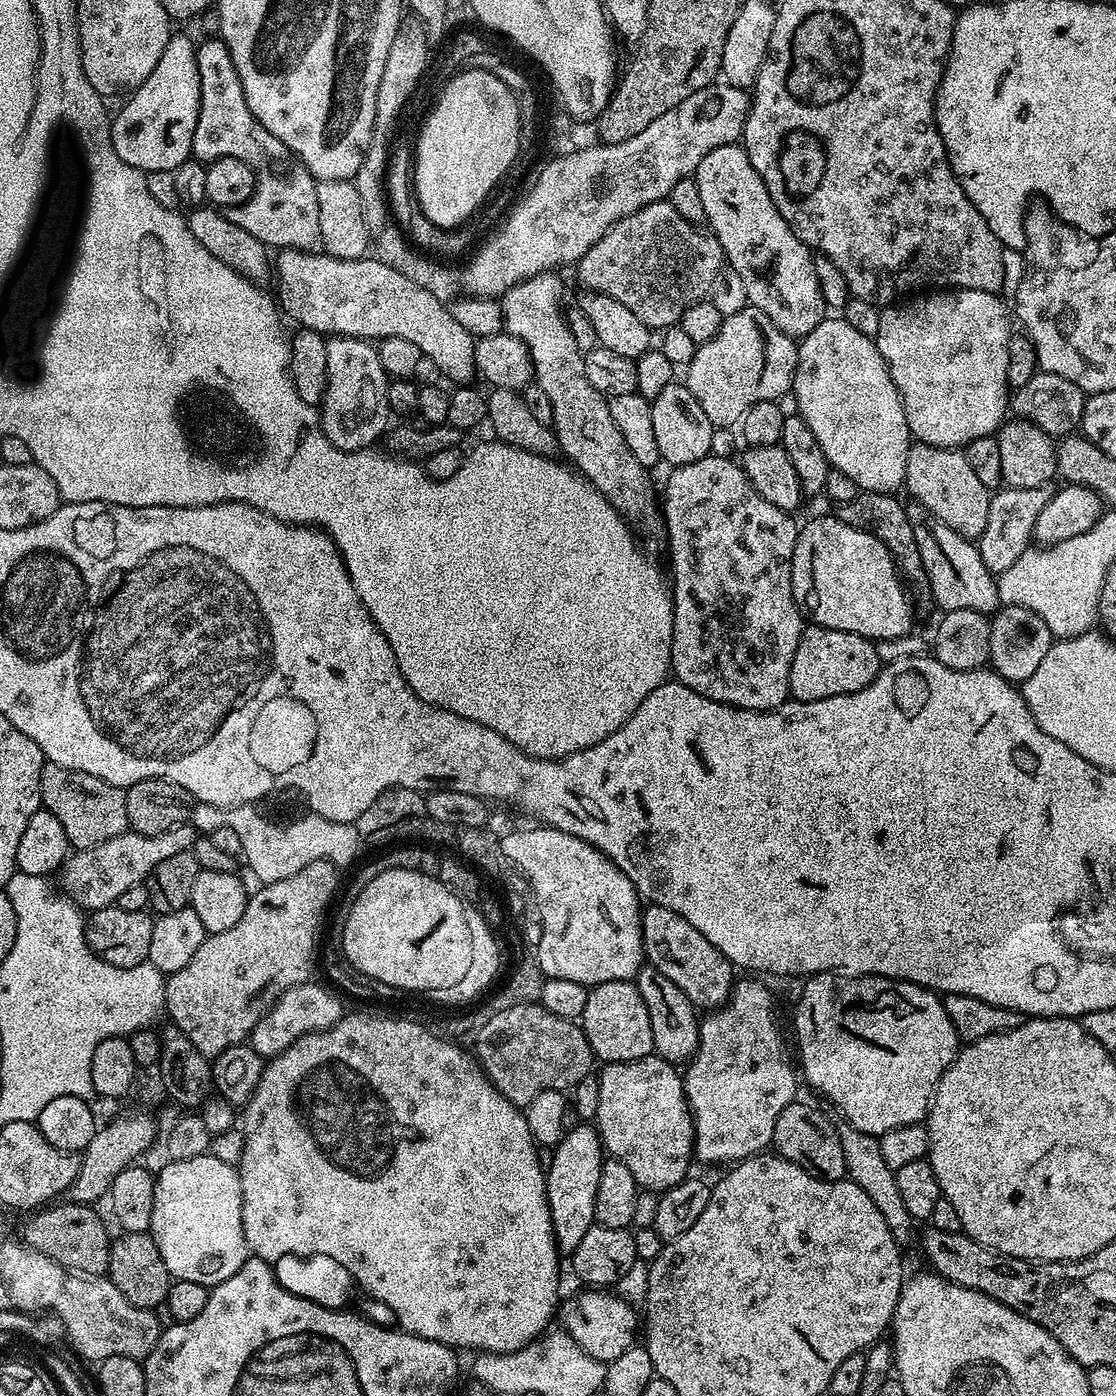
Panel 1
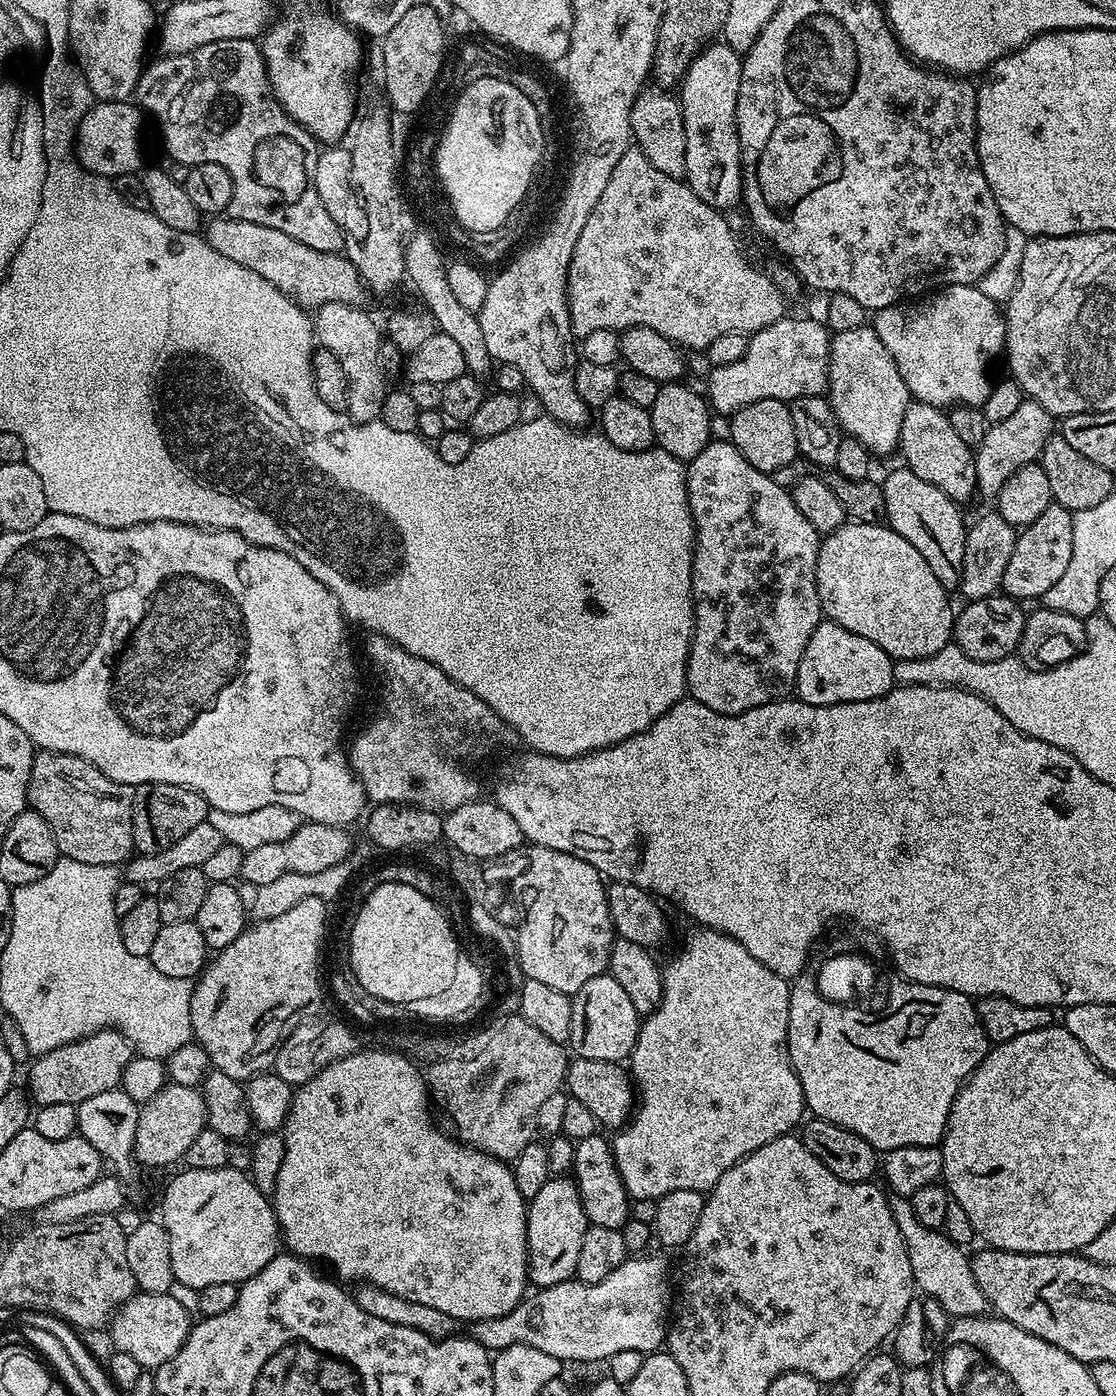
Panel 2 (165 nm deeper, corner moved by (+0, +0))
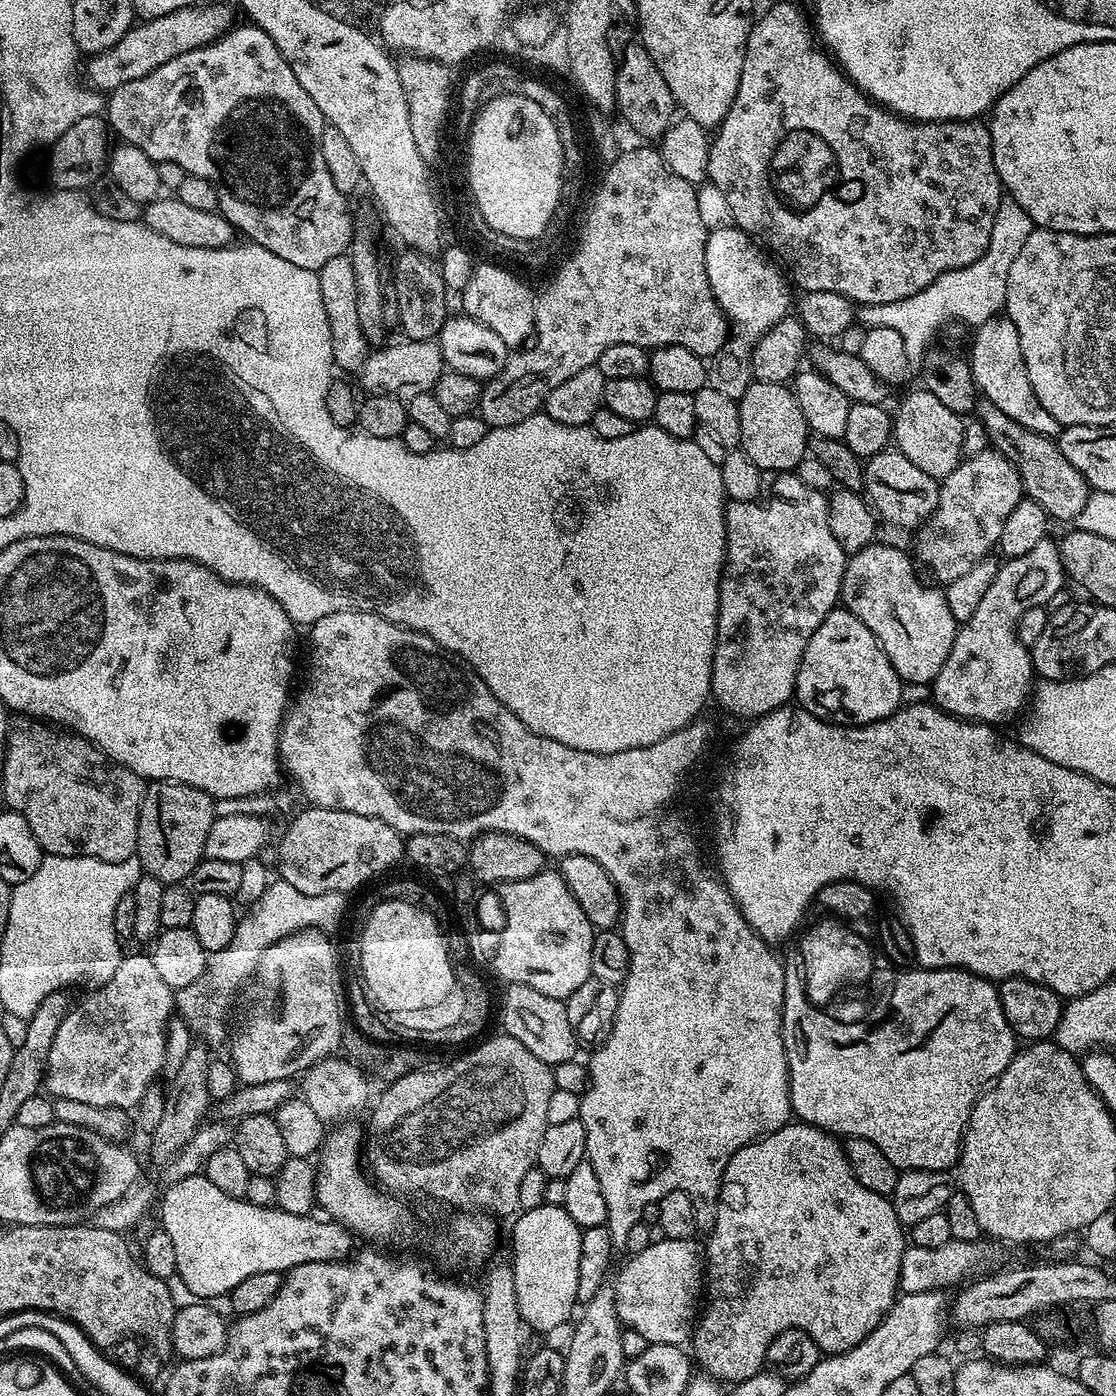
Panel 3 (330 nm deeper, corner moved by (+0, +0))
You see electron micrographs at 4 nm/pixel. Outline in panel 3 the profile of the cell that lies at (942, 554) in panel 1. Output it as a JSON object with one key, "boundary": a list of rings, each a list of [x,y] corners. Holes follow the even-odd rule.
{"boundary":[[[885,450],[867,457],[863,491],[883,523],[885,520],[896,528],[916,530],[938,506],[940,486],[930,474],[918,470],[918,466],[898,450]]]}

